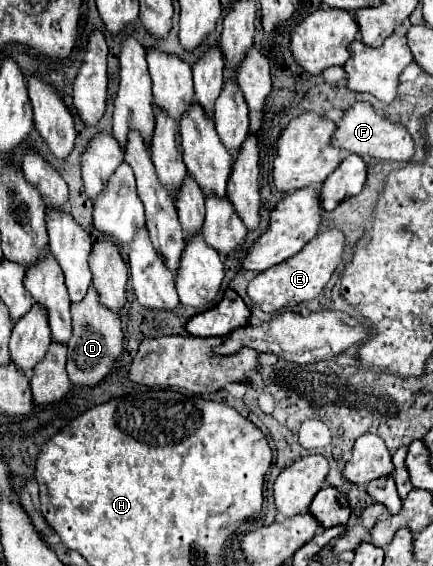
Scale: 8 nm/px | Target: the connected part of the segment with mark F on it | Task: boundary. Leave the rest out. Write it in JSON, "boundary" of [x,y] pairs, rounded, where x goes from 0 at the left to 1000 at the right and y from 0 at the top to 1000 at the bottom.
{"boundary":[[[822,182],[799,200],[794,210],[781,217],[781,228],[767,242],[767,256],[794,260],[808,270],[891,284],[947,284],[956,277],[956,246],[928,217],[905,217],[891,207],[878,207],[855,182]]]}

